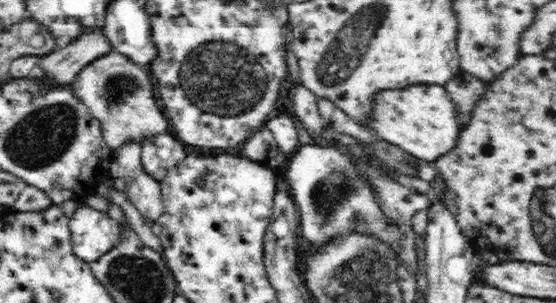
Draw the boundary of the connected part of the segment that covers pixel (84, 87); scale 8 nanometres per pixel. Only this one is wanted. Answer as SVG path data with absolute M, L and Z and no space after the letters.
M109 51L92 60L81 68L69 88L73 96L85 103L88 111L101 121L103 136L111 148L127 139L141 141L147 135L167 130L165 115L155 103L155 88L147 76L146 66L135 64L126 56Z

